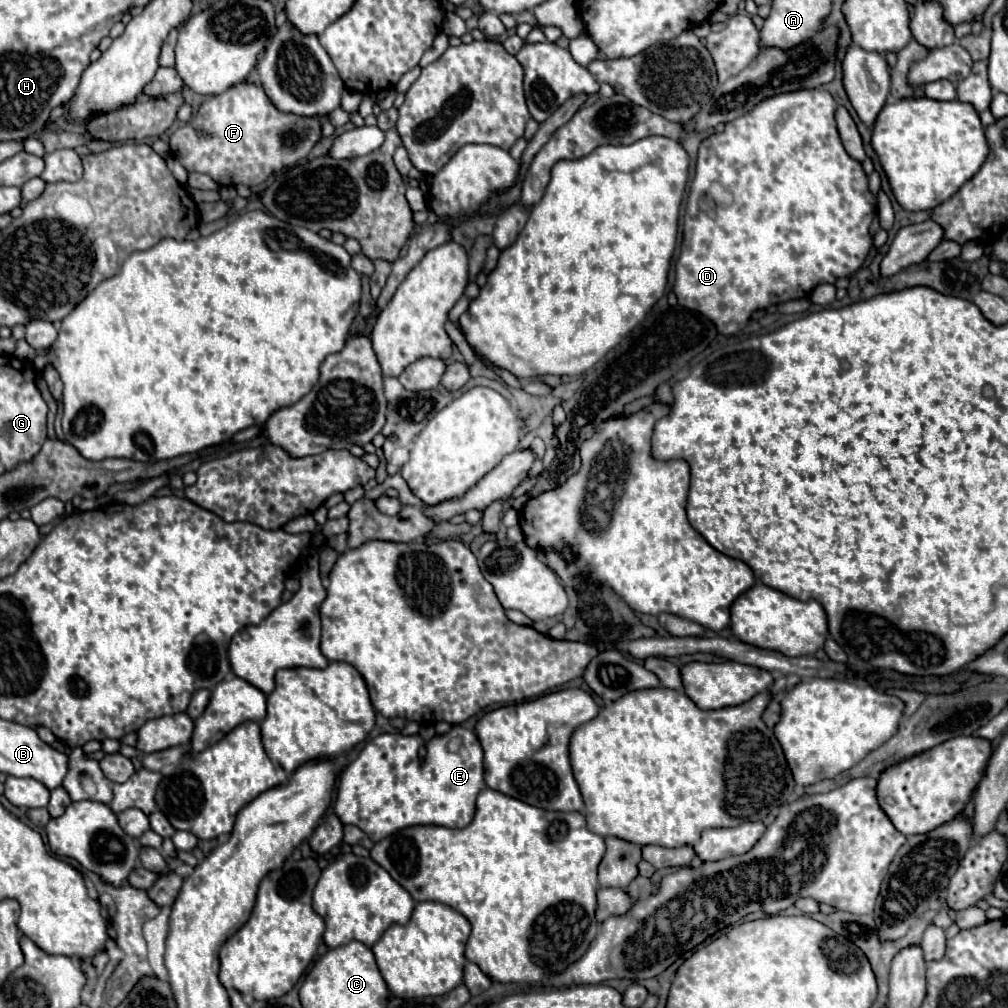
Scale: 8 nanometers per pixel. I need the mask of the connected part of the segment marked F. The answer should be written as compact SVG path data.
M237 83L225 93L207 99L197 115L171 135L171 151L187 171L205 173L219 185L243 183L255 187L271 173L289 169L307 157L319 139L319 119L281 113L271 105L261 85Z

